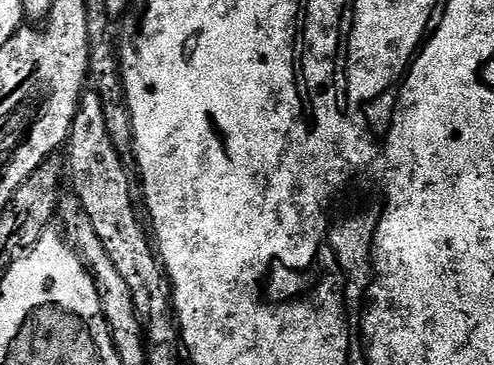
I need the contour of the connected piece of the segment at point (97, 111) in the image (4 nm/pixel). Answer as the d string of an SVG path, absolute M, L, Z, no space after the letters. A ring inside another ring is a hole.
M95 89L85 90L80 99L80 108L72 122L72 134L66 144L67 151L66 165L70 170L71 190L82 201L84 211L90 213L94 233L98 233L102 245L106 245L106 253L110 253L114 269L118 269L126 285L130 285L130 297L134 297L134 305L142 316L148 343L182 347L172 306L172 282L168 280L164 264L154 250L145 220L143 223L136 212L138 199L132 196L132 179L124 168L125 160L110 139L100 94Z

